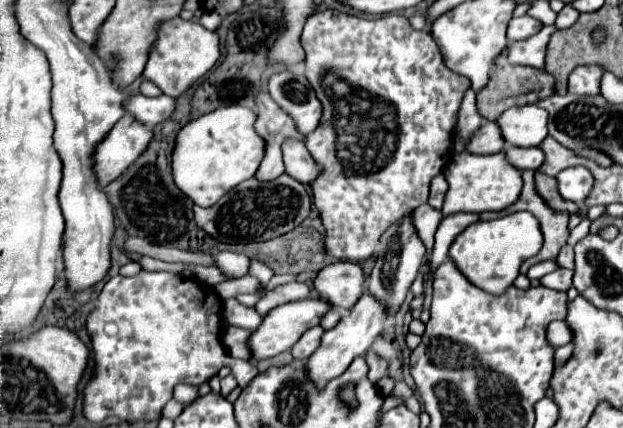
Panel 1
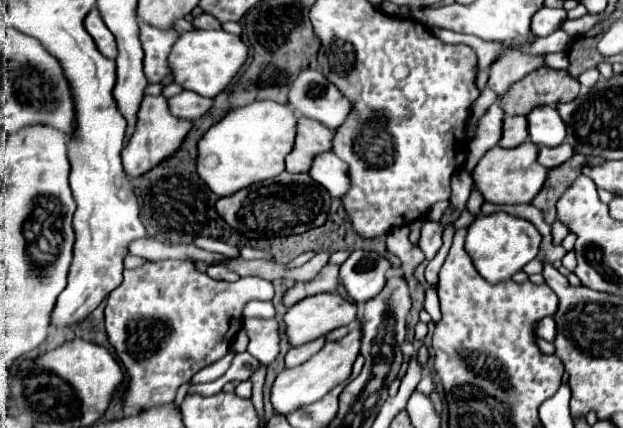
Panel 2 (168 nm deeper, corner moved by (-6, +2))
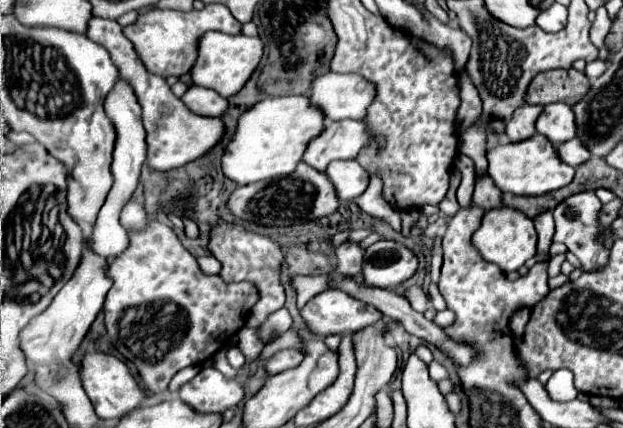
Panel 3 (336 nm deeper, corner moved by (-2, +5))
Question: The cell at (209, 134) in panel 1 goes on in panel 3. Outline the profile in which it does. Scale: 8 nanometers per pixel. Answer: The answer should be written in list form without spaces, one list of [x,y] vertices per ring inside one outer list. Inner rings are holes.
[[[303,95],[265,97],[237,119],[235,135],[221,157],[221,171],[237,185],[289,175],[289,171],[293,171],[293,167],[299,163],[301,151],[305,151],[305,143],[313,139],[317,131],[321,131],[323,123],[325,117],[311,107],[309,99]]]

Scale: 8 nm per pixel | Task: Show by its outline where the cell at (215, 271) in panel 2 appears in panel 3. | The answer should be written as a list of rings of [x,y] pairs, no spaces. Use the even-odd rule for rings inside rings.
[[[225,223],[221,227],[211,229],[209,233],[208,249],[219,263],[221,263],[221,277],[231,283],[231,281],[251,281],[259,289],[259,301],[249,313],[247,327],[255,329],[261,325],[267,315],[273,311],[281,309],[285,303],[285,291],[279,281],[279,263],[283,261],[283,253],[277,243],[273,243],[269,237],[257,235],[257,233],[247,233],[243,224]]]

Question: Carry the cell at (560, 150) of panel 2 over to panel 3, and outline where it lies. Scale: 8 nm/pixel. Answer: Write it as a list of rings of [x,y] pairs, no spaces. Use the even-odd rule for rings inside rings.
[[[571,139],[571,141],[557,145],[557,155],[563,163],[567,163],[571,167],[577,167],[591,157],[589,151],[585,151],[585,147],[581,147],[581,143],[577,143],[577,139]]]

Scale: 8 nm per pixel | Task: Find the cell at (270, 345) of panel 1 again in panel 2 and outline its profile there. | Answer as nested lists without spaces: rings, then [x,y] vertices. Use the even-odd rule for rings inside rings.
[[[335,292],[309,296],[285,314],[287,336],[293,346],[301,346],[319,336],[327,336],[339,326],[347,326],[357,318],[357,306]]]

